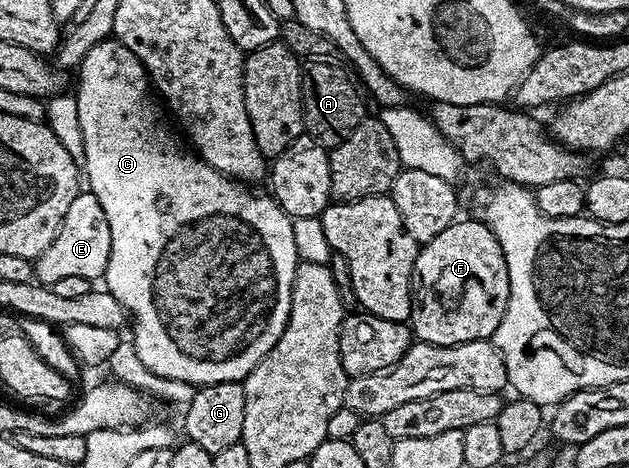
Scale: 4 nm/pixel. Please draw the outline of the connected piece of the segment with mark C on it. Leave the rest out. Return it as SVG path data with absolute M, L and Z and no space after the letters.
M113 39L111 42L92 46L85 60L78 65L76 75L78 75L76 97L86 155L84 174L90 179L89 191L93 192L100 206L104 206L104 214L108 217L108 226L112 230L112 250L106 267L104 288L126 307L127 313L132 317L132 328L134 324L132 341L136 354L152 374L162 375L166 379L176 379L178 382L245 381L247 372L253 370L270 353L272 346L276 346L280 334L284 334L284 326L290 317L292 282L296 278L296 270L300 263L294 237L294 220L274 201L273 196L265 191L253 192L250 189L253 187L247 186L243 181L231 180L222 172L215 172L212 166L202 163L201 156L191 154L189 151L186 153L174 141L169 126L158 117L158 108L150 101L152 85L149 76L144 74L139 60L136 60L131 52L127 52L126 47L118 40Z

